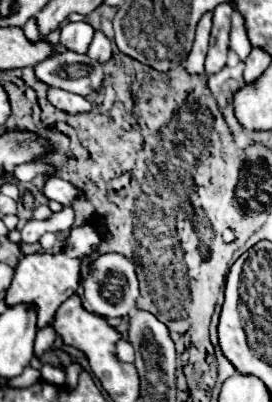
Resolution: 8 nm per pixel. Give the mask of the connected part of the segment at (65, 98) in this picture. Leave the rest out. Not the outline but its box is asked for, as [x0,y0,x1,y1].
[49,88,91,114]

